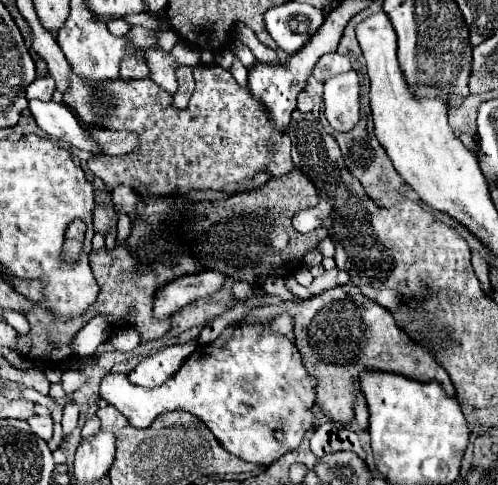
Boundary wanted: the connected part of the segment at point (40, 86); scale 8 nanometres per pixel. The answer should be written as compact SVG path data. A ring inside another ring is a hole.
M52 76L38 78L38 80L34 80L34 82L26 88L26 98L28 98L28 100L32 100L32 98L52 100L54 90L56 90L56 84L54 84L54 78L52 78Z

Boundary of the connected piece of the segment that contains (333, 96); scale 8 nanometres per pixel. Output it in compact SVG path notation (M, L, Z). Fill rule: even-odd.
M354 70L324 82L324 116L338 132L348 132L360 118L360 84Z

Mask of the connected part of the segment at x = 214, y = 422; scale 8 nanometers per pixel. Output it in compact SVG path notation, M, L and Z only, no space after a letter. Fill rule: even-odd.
M268 320L266 324L264 324L264 322L240 322L240 326L228 326L214 342L198 346L198 348L188 356L188 360L180 366L180 370L178 370L172 378L168 378L164 384L160 384L160 386L156 386L156 388L142 388L142 386L130 384L128 378L126 378L126 374L106 374L100 383L100 398L104 398L108 404L112 404L112 406L116 406L118 410L122 410L122 414L128 418L128 422L130 422L134 428L148 428L148 426L152 424L152 420L154 420L158 414L162 414L162 412L174 412L174 410L190 412L192 416L200 418L200 420L208 426L208 430L218 438L218 442L222 444L222 448L226 448L230 454L234 454L234 456L238 456L238 458L242 458L242 460L246 460L246 462L252 462L252 464L268 466L268 464L276 462L280 456L284 456L286 452L296 450L298 444L302 442L306 430L312 428L312 420L314 420L312 406L314 406L316 394L314 394L314 378L310 378L310 374L306 374L306 370L304 370L304 366L302 366L302 358L300 358L296 346L294 346L294 342L292 342L290 338L286 338L284 334L274 332L274 330L272 330L272 322ZM276 430L280 430L280 432L284 434L284 442L280 442L280 440L274 438L274 432L276 432Z

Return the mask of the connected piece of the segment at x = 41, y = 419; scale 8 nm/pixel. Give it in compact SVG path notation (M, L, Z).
M34 416L28 420L28 424L30 424L32 432L36 436L40 436L42 440L48 442L52 438L52 418L50 416Z

